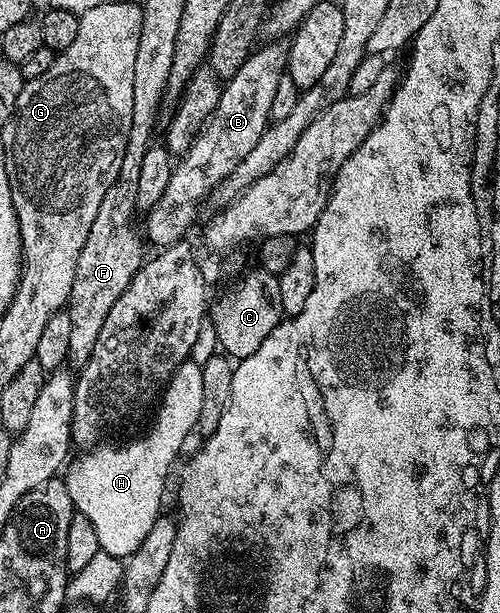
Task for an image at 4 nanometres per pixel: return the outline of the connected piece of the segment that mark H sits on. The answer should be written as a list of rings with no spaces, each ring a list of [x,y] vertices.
[[[188,361],[173,373],[173,377],[158,400],[159,412],[155,424],[147,435],[127,443],[124,447],[103,447],[96,445],[84,450],[75,464],[65,471],[65,482],[69,497],[78,514],[89,517],[97,533],[99,550],[113,557],[126,560],[149,537],[149,529],[161,518],[163,494],[167,491],[167,478],[179,450],[187,438],[198,428],[201,417],[202,396],[201,366]]]

